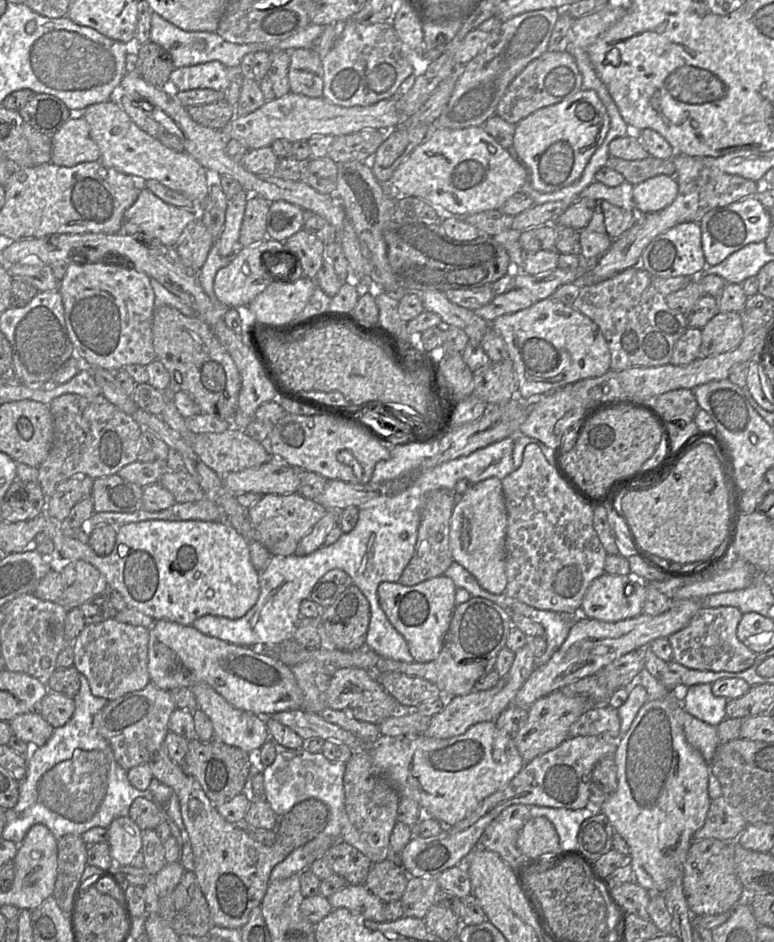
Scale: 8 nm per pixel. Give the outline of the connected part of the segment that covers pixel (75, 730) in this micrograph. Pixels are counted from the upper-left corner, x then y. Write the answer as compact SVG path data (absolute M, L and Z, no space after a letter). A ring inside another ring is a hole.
M79 674L80 689L73 698L75 711L70 720L63 726L54 728L53 734L41 747L32 747L27 757L27 772L19 782L17 804L6 810L6 824L2 839L21 844L29 829L35 824L49 828L58 840L66 834L81 835L93 827L108 828L118 817L128 816L132 802L137 797L152 798L150 791L138 790L129 782L127 770L116 761L108 741L94 727L95 716L107 705L109 700L94 696L86 676Z

